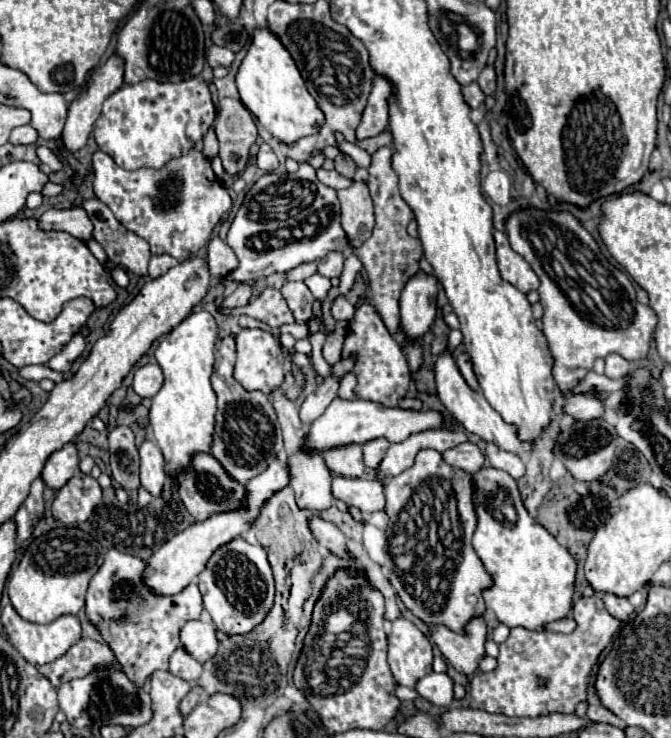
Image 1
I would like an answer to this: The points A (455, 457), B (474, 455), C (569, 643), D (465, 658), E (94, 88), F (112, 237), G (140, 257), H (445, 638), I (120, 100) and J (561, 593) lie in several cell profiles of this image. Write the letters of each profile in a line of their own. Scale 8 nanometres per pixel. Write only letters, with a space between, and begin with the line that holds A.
A B
C
D H
E
F G
I
J

